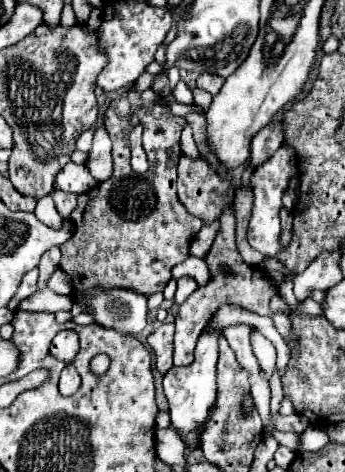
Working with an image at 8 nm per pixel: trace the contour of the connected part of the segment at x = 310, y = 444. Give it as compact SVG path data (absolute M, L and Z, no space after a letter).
M309 426L300 437L300 448L297 453L304 451L316 451L329 443L328 435L324 428Z

